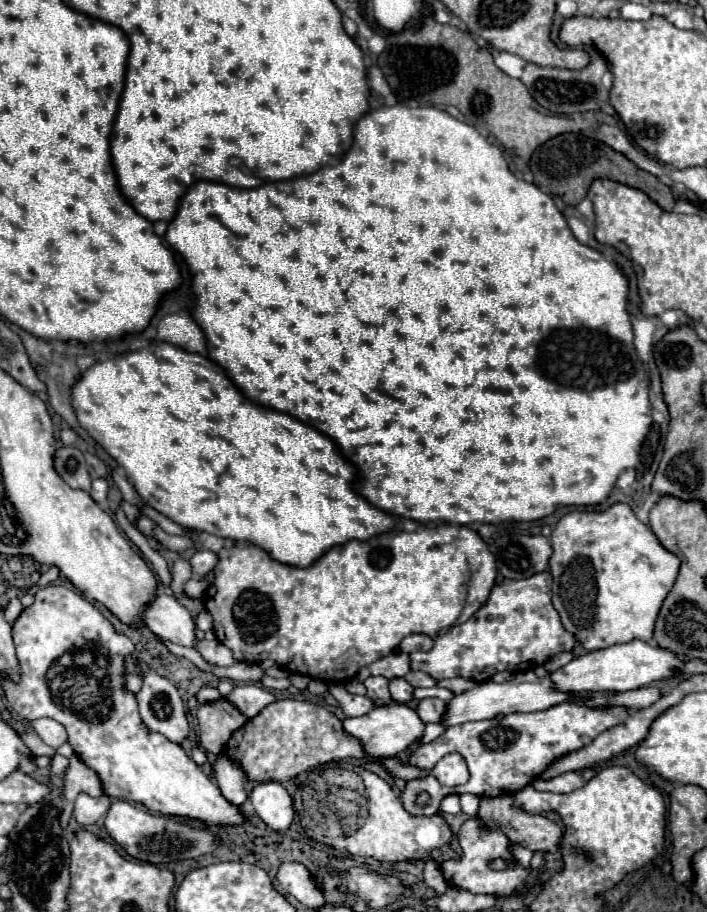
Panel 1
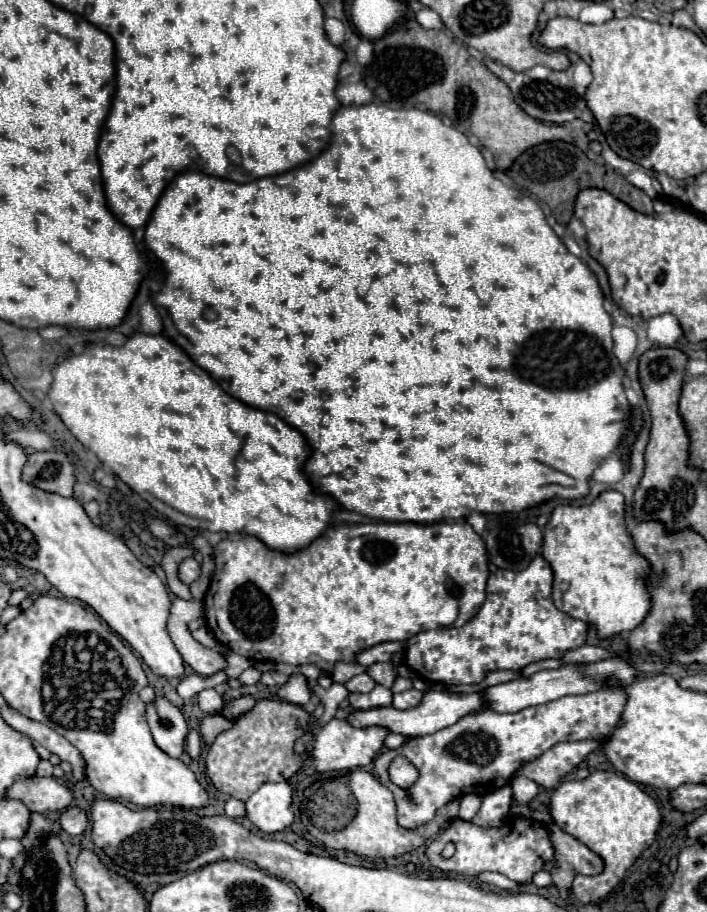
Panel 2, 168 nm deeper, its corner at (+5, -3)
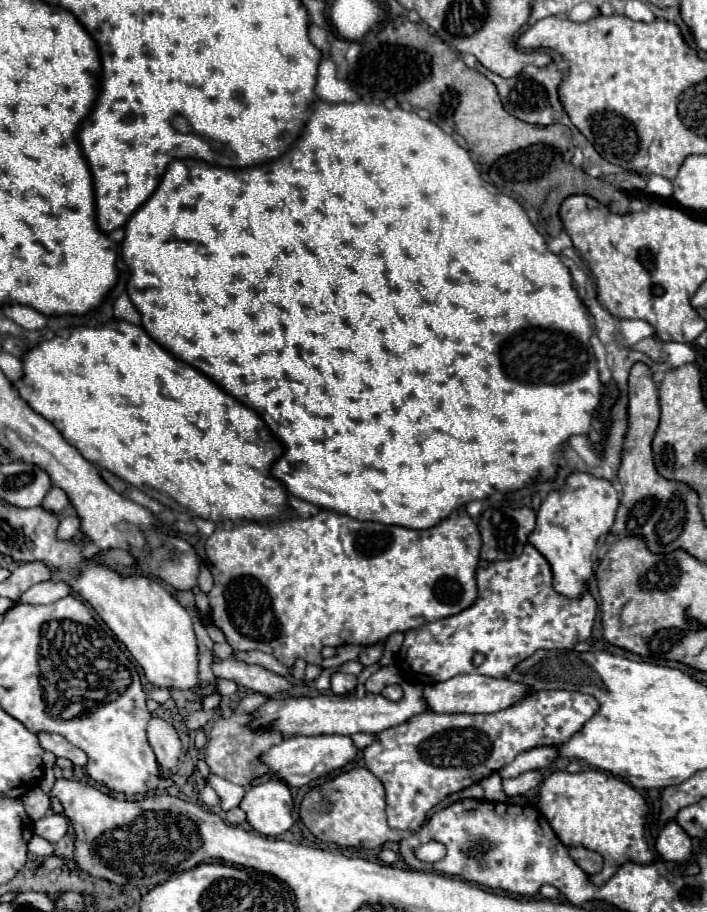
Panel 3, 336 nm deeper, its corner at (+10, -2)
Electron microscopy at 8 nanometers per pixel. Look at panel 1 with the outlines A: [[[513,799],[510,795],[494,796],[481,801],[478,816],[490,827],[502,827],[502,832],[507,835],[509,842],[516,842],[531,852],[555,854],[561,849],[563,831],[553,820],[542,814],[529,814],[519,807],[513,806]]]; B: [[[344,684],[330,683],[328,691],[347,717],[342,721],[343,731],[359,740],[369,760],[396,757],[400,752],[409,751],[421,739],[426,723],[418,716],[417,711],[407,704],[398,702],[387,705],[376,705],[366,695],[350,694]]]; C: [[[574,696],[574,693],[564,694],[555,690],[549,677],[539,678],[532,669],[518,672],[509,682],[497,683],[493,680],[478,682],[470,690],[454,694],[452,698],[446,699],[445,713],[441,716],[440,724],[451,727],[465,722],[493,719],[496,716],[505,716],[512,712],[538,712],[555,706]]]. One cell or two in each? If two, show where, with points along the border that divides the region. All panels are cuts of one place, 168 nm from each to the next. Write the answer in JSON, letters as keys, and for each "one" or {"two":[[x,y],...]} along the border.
{"A":"one","B":{"two":[[376,706],[362,715],[347,717]]},"C":"one"}

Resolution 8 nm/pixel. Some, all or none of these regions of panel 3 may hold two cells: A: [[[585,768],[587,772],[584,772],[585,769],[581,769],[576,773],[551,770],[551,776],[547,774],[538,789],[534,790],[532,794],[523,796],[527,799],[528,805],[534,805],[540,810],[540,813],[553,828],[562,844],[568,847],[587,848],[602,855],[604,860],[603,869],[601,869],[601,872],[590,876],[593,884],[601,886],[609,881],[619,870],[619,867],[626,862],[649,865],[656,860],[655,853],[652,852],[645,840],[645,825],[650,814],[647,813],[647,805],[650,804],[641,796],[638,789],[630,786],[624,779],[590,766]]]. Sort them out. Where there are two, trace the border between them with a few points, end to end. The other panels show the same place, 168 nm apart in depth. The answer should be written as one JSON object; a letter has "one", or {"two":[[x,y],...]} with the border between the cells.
{"A":"one"}

